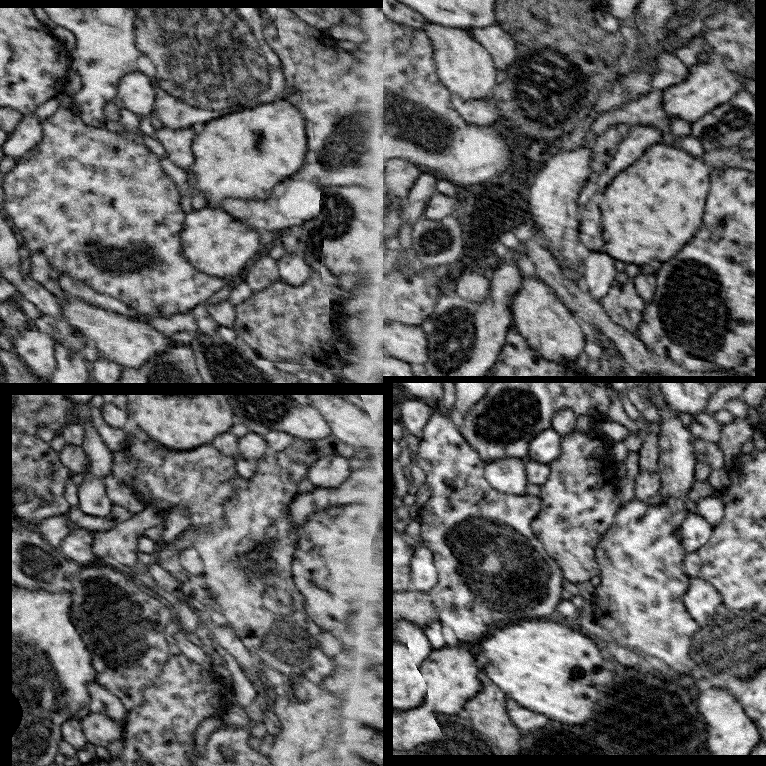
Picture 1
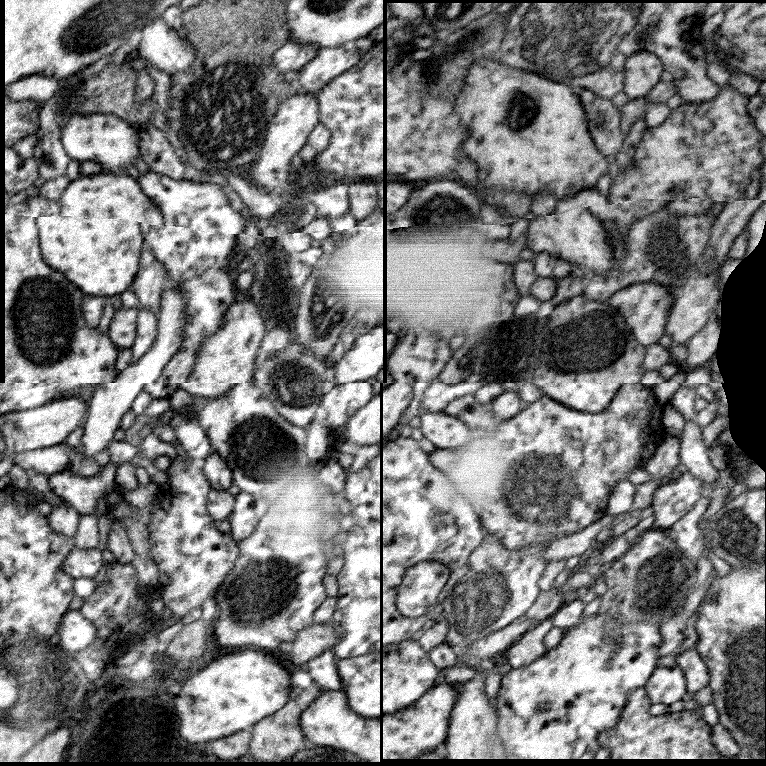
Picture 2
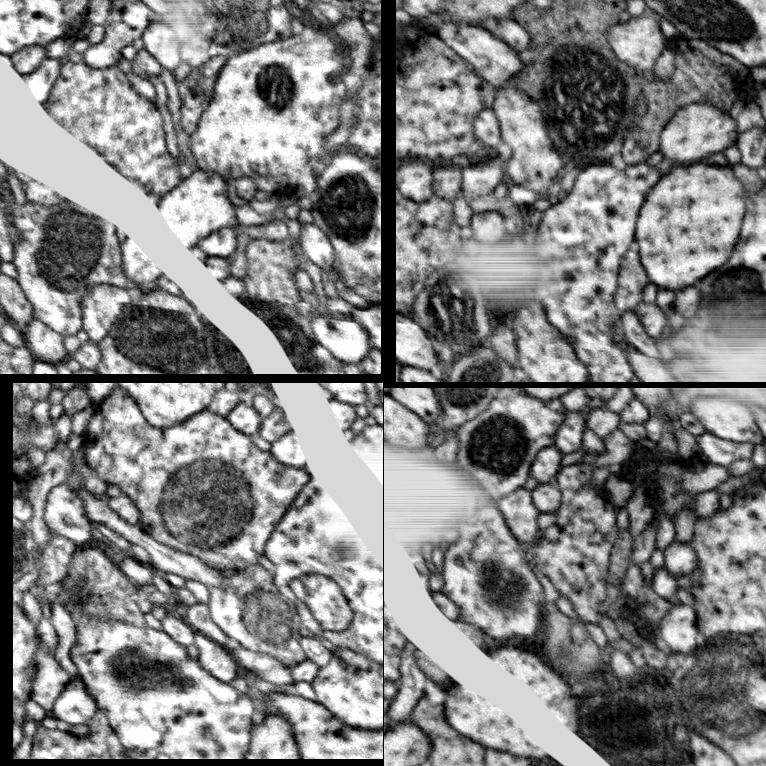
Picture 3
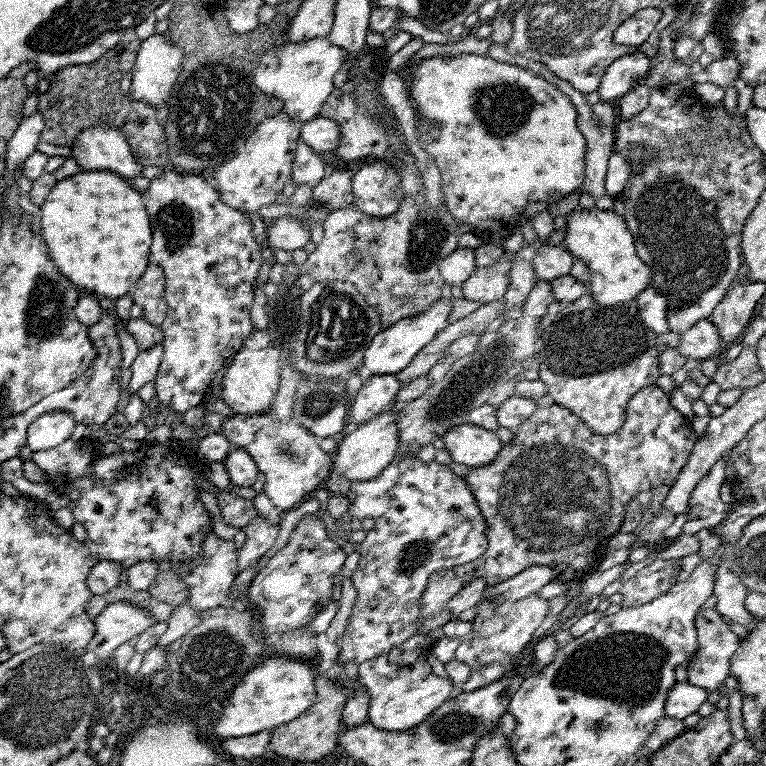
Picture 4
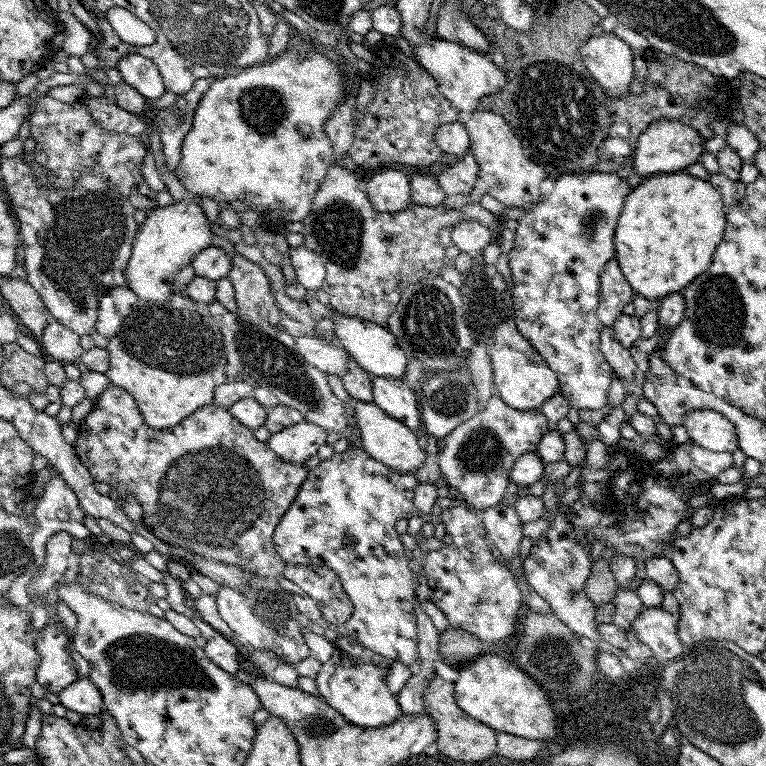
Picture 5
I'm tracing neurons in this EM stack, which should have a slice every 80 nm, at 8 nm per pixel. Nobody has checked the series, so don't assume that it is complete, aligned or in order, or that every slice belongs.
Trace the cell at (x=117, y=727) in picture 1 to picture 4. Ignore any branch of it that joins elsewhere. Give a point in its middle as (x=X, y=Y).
(x=682, y=700)

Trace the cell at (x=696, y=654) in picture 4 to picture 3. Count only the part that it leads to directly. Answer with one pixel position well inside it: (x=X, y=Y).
(x=52, y=681)

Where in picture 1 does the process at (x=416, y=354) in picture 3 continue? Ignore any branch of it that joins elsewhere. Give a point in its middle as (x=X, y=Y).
(x=405, y=342)

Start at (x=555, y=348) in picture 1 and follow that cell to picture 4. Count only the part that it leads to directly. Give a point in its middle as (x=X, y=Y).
(x=250, y=384)

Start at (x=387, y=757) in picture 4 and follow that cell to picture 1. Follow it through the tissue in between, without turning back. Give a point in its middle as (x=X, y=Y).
(x=447, y=680)

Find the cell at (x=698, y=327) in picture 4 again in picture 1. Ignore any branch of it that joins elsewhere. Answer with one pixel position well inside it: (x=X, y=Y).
(x=38, y=350)

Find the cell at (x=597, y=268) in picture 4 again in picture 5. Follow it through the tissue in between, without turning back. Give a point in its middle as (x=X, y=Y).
(x=170, y=238)

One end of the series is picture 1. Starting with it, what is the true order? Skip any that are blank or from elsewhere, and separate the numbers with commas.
1, 2, 3, 5, 4

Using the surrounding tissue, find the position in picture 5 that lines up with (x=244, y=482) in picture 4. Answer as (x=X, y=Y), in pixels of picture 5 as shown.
(x=521, y=482)

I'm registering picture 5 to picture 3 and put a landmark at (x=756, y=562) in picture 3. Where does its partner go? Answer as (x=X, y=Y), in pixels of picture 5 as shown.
(x=739, y=572)

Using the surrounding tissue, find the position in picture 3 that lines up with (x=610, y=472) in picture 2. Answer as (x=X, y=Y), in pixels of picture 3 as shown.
(x=140, y=485)

